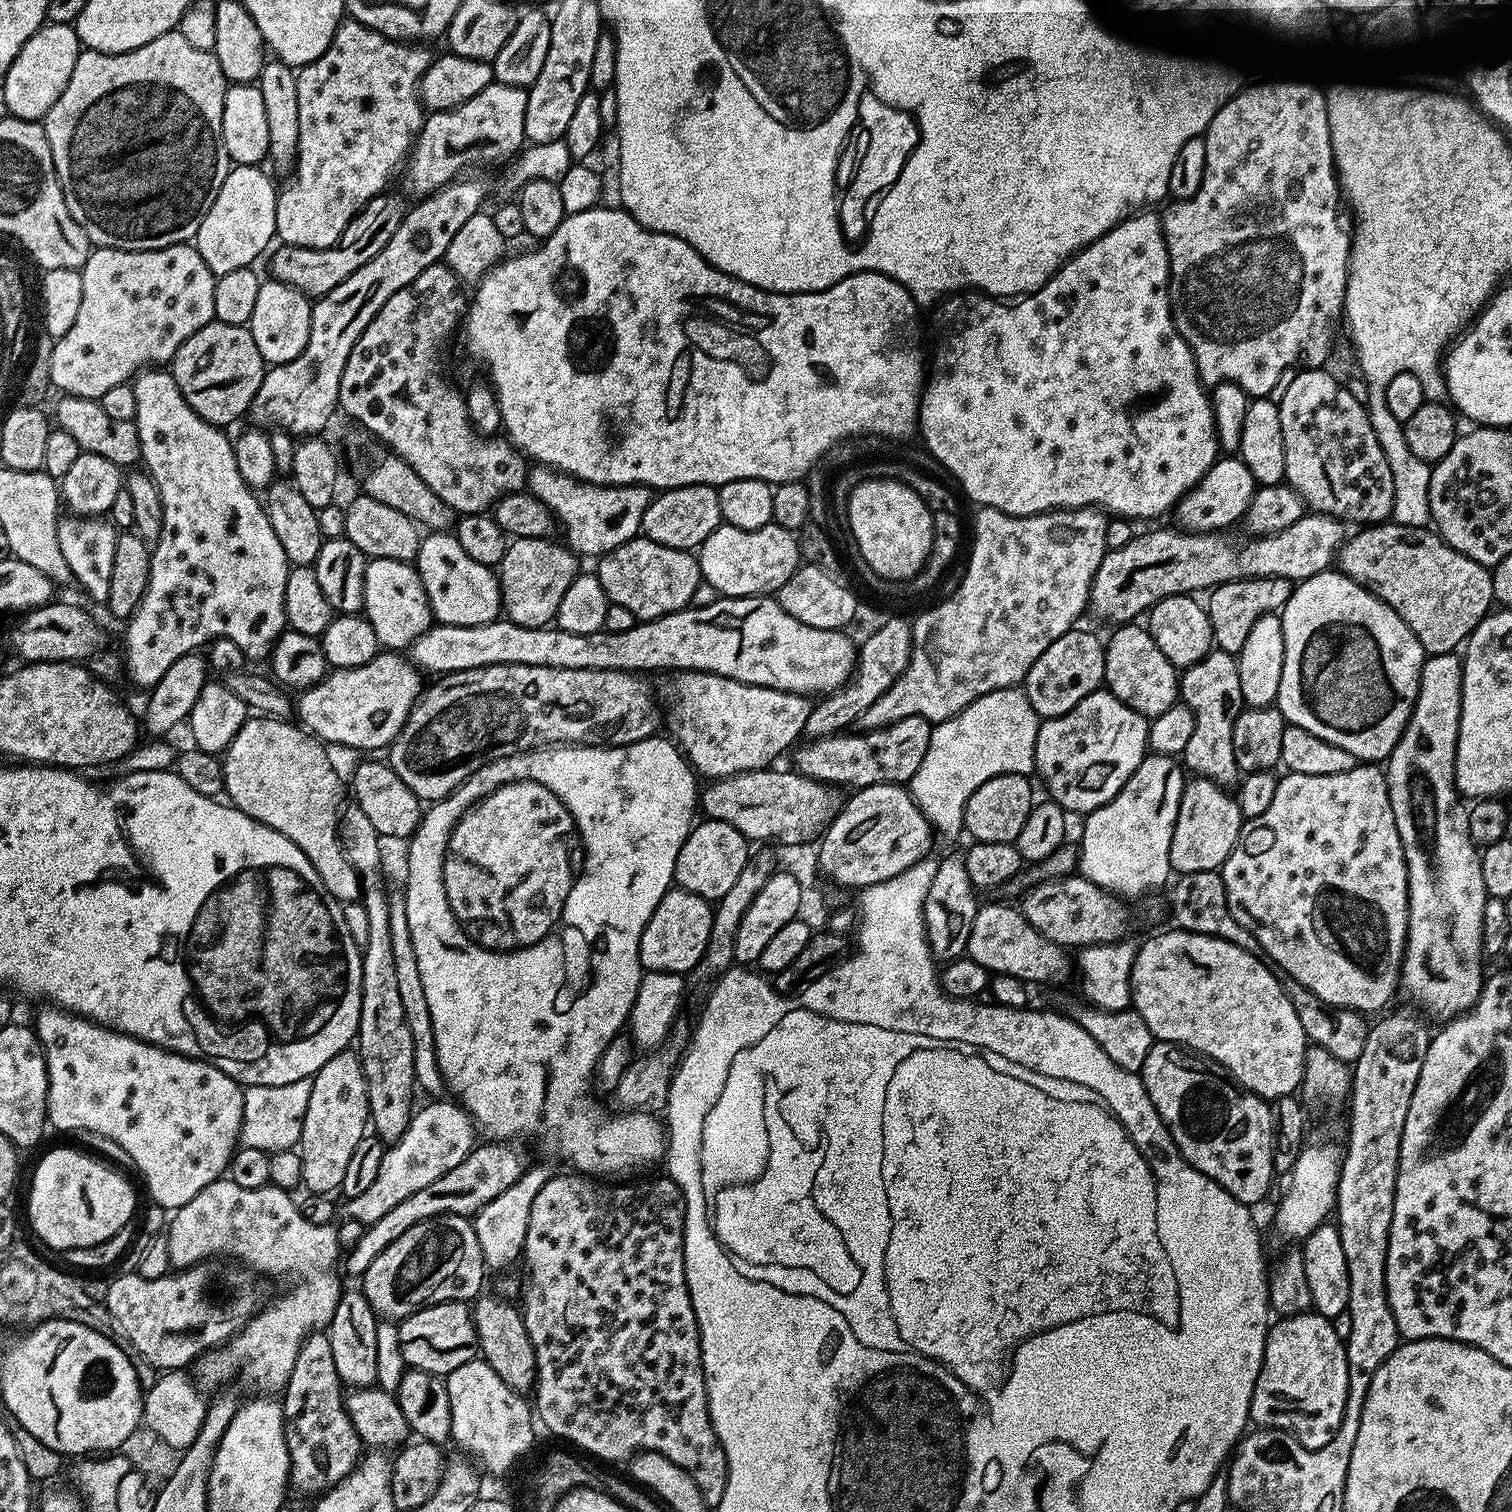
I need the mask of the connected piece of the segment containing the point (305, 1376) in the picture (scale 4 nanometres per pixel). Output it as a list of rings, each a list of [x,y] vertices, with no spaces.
[[[317,1330],[305,1338],[288,1385],[282,1390],[284,1437],[292,1463],[293,1489],[305,1488],[320,1494],[342,1483],[355,1470],[362,1456],[362,1445],[344,1408],[345,1395],[338,1366],[334,1366],[334,1350],[330,1350],[328,1333]]]

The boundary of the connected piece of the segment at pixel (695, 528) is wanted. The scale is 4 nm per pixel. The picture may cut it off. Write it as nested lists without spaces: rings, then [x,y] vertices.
[[[687,484],[653,495],[642,518],[642,532],[647,539],[662,546],[696,550],[706,538],[710,538],[710,534],[714,534],[721,523],[719,491],[710,484]]]

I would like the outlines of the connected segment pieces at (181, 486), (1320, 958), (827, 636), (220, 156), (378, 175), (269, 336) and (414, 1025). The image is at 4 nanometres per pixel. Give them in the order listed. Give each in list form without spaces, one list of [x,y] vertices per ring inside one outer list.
[[[144,370],[131,381],[130,384],[134,390],[135,405],[137,407],[134,423],[138,430],[140,439],[140,454],[142,457],[143,467],[146,469],[152,481],[158,486],[160,497],[162,498],[162,534],[154,542],[151,549],[152,557],[150,558],[150,578],[146,586],[142,589],[140,601],[136,604],[136,609],[132,612],[132,617],[128,620],[128,625],[124,628],[124,650],[122,649],[123,667],[126,669],[126,676],[133,680],[138,687],[143,690],[151,690],[170,670],[170,666],[182,658],[183,655],[190,654],[197,650],[203,649],[209,642],[218,639],[220,636],[230,638],[230,642],[238,642],[242,646],[245,657],[249,661],[260,660],[269,655],[276,639],[286,630],[288,619],[284,603],[286,602],[286,578],[290,571],[290,565],[286,554],[282,550],[282,542],[278,542],[278,534],[268,521],[268,514],[265,505],[262,503],[255,491],[248,487],[248,484],[238,472],[238,462],[234,458],[232,449],[233,441],[228,440],[227,431],[221,430],[217,425],[206,422],[198,413],[186,402],[182,390],[178,390],[176,379],[173,378],[171,371],[168,370]]]
[[[1360,762],[1356,767],[1346,770],[1346,774],[1288,772],[1284,777],[1281,775],[1277,779],[1270,806],[1266,806],[1266,810],[1262,810],[1258,818],[1247,821],[1241,827],[1240,837],[1222,869],[1230,914],[1234,914],[1238,926],[1246,926],[1246,930],[1254,934],[1254,938],[1262,946],[1264,956],[1272,964],[1282,966],[1282,970],[1286,970],[1290,978],[1302,982],[1306,990],[1318,994],[1322,1002],[1332,1004],[1335,1008],[1354,1008],[1361,1014],[1376,1011],[1379,1013],[1389,1007],[1387,1004],[1391,1002],[1396,988],[1398,992],[1398,985],[1402,980],[1400,967],[1404,964],[1404,945],[1408,942],[1408,867],[1394,822],[1394,810],[1390,806],[1388,782],[1385,773],[1376,768],[1379,767],[1375,763]]]
[[[766,596],[717,598],[710,606],[689,606],[653,620],[637,622],[630,630],[570,634],[555,626],[526,628],[507,618],[482,626],[437,623],[410,646],[410,659],[421,673],[447,674],[499,664],[550,666],[566,670],[618,670],[637,674],[663,668],[709,672],[783,692],[827,694],[852,678],[857,645],[844,630],[818,630],[782,610],[779,599]]]
[[[179,30],[162,34],[154,38],[154,42],[146,42],[146,46],[138,46],[129,52],[81,51],[78,62],[74,62],[74,74],[70,74],[70,82],[66,90],[62,90],[62,98],[58,98],[54,106],[50,106],[42,123],[56,177],[66,198],[66,206],[74,222],[82,226],[93,245],[137,252],[182,244],[195,237],[198,226],[202,226],[202,218],[206,218],[206,210],[214,206],[214,198],[218,198],[218,190],[222,190],[222,182],[226,182],[226,174],[230,167],[228,151],[222,142],[222,110],[224,95],[228,93],[229,87],[229,81],[225,80],[222,74],[222,66],[218,66],[216,55],[211,51],[198,50],[195,46],[190,46],[190,42],[182,38]]]
[[[345,18],[341,20],[340,25],[338,26],[338,30],[334,34],[334,38],[330,42],[330,46],[326,50],[326,54],[322,54],[322,58],[318,58],[314,62],[310,62],[305,66],[305,68],[299,69],[296,72],[296,81],[298,82],[298,150],[300,151],[299,154],[296,155],[296,166],[292,169],[290,173],[290,179],[292,181],[289,182],[285,188],[281,187],[279,189],[277,198],[276,198],[276,234],[281,245],[289,244],[290,246],[306,246],[307,248],[331,248],[337,244],[340,240],[340,235],[344,233],[346,230],[346,226],[352,221],[352,219],[357,216],[370,203],[370,201],[378,196],[381,195],[385,191],[384,188],[388,184],[388,179],[391,178],[392,175],[395,174],[396,171],[401,171],[402,165],[407,161],[413,144],[416,143],[417,136],[420,135],[420,131],[422,130],[422,126],[424,125],[426,119],[426,112],[425,109],[422,107],[420,102],[420,97],[418,95],[420,90],[420,80],[424,77],[424,71],[432,65],[432,61],[434,59],[433,53],[428,53],[423,43],[420,42],[405,42],[402,40],[392,40],[389,36],[383,36],[382,34],[378,34],[374,30],[370,30],[366,27],[365,24],[362,22],[358,22],[357,20],[351,18]]]
[[[268,278],[261,283],[258,298],[254,301],[254,314],[246,327],[252,333],[265,365],[285,364],[306,350],[312,329],[312,305],[313,301],[304,293],[280,280]]]
[[[396,894],[389,899],[390,943],[394,948],[394,970],[398,977],[398,994],[402,997],[402,1011],[410,1026],[410,1038],[414,1038],[414,1074],[417,1085],[436,1098],[442,1092],[442,1077],[438,1056],[434,1050],[434,1034],[430,1022],[430,1006],[426,1006],[426,990],[422,990],[422,974],[418,971],[418,954],[414,954],[414,942],[410,938],[410,926],[406,922],[406,906],[403,895]]]

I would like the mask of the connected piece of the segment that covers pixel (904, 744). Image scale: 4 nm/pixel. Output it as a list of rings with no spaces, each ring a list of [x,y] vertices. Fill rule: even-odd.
[[[911,716],[885,728],[848,730],[821,740],[804,742],[795,749],[795,767],[802,776],[809,776],[811,780],[839,786],[844,790],[859,790],[875,784],[904,786],[911,781],[918,766],[922,766],[922,758],[926,758],[926,746],[930,746],[933,727],[933,721],[921,716]]]

